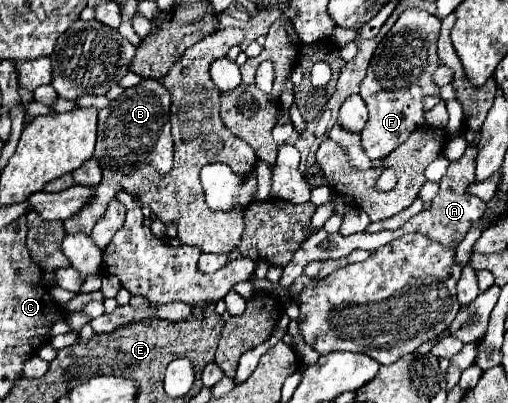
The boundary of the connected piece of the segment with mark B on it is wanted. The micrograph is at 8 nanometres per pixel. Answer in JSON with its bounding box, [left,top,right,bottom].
[64,78,174,234]

